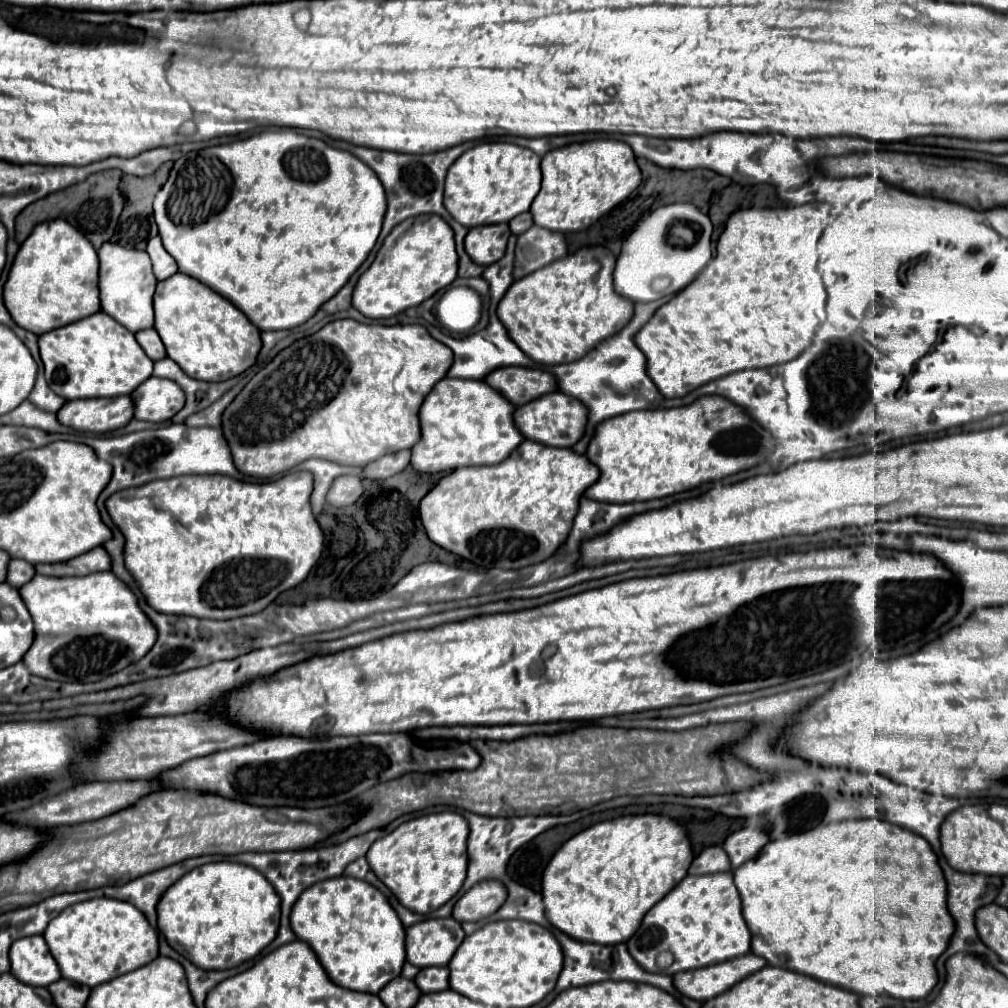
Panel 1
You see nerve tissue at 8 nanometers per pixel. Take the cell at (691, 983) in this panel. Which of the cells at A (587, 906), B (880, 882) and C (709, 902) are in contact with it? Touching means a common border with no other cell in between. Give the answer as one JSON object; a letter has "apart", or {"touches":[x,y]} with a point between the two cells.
{"A":"apart","B":{"touches":[759,956]},"C":{"touches":[712,964]}}

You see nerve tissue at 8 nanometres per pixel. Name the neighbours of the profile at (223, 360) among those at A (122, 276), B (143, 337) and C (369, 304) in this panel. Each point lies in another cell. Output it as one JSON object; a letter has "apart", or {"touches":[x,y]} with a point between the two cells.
{"A":{"touches":[152,305]},"B":{"touches":[161,340]},"C":"apart"}

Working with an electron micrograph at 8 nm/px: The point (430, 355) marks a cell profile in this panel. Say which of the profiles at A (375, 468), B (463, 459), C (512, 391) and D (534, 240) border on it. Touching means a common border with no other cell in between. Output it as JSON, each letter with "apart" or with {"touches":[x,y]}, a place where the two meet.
{"A":{"touches":[383,455]},"B":{"touches":[419,411]},"C":"apart","D":"apart"}

